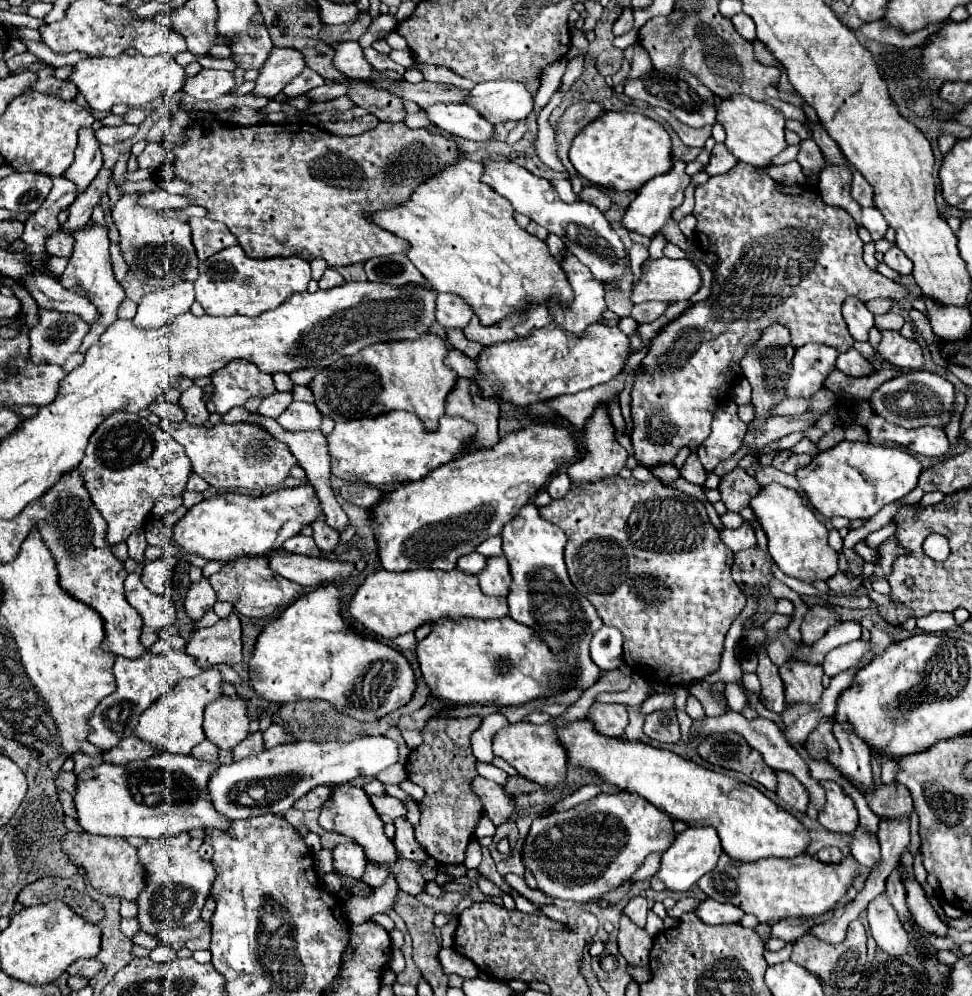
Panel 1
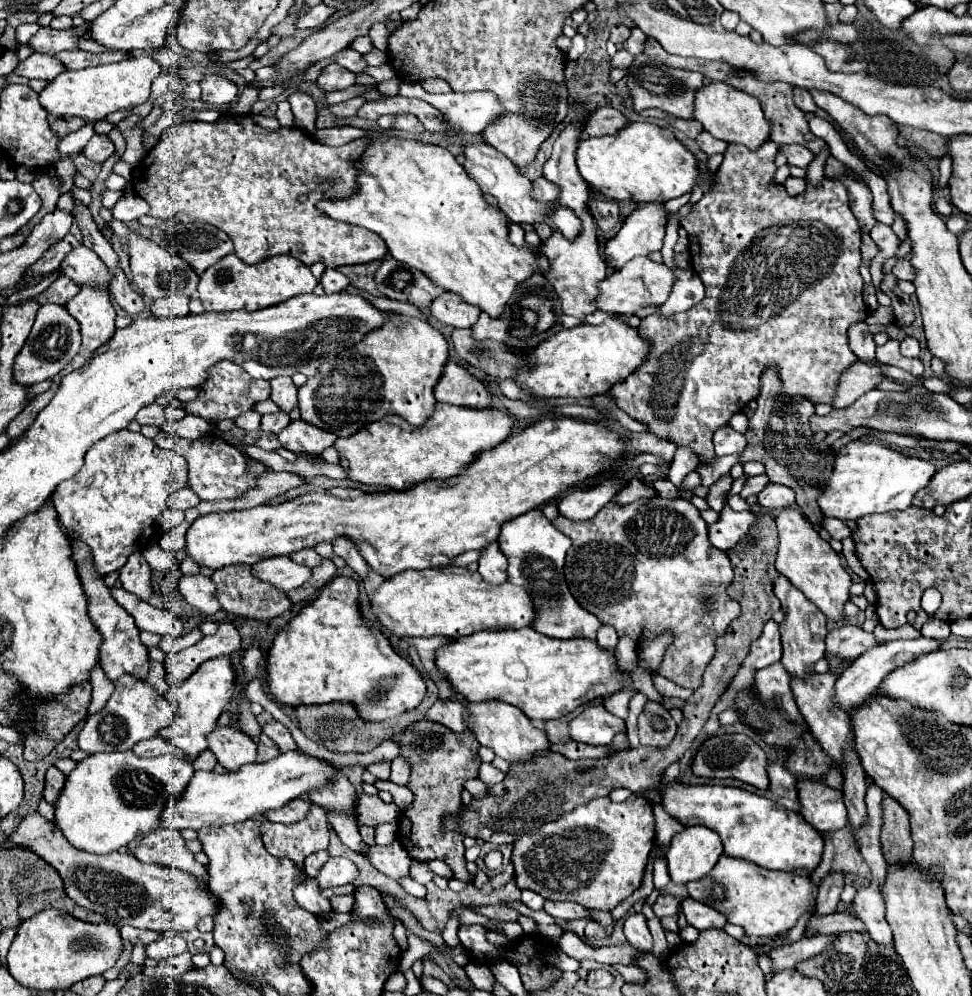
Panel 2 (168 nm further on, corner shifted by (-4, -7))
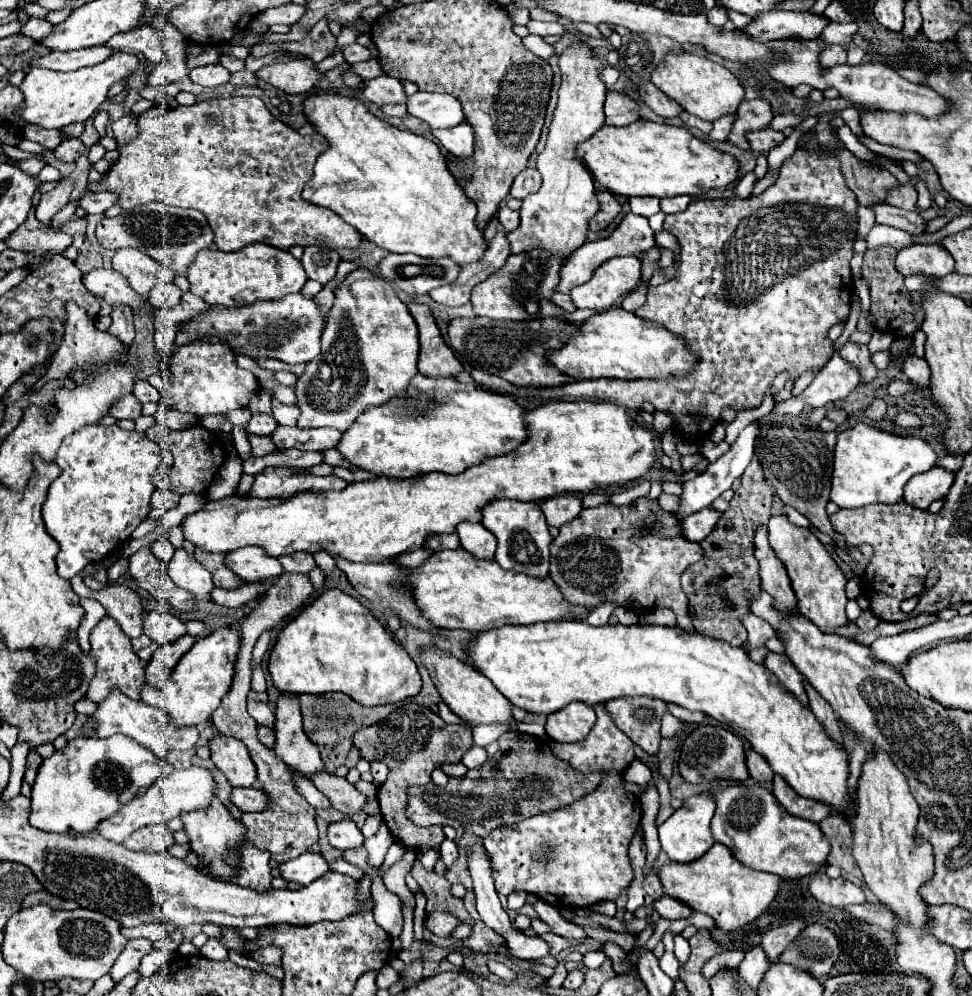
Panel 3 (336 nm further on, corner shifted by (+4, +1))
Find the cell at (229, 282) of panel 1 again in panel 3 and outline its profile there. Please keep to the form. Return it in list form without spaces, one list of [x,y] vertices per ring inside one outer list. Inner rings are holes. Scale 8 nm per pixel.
[[[254,243],[236,253],[222,253],[220,249],[204,249],[188,267],[190,291],[202,297],[208,305],[248,305],[256,301],[276,301],[288,293],[296,293],[306,283],[306,271],[302,263],[288,251],[266,243]]]

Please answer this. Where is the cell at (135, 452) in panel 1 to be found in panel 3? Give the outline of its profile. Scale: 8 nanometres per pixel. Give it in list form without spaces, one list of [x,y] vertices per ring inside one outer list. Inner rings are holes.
[[[96,425],[68,435],[68,439],[62,441],[56,463],[62,473],[48,489],[46,503],[42,505],[42,515],[48,515],[48,519],[44,517],[48,533],[60,543],[60,553],[56,555],[58,575],[70,581],[86,565],[96,563],[108,557],[112,551],[120,549],[130,539],[132,531],[148,517],[152,507],[150,497],[154,493],[152,477],[162,465],[162,447],[152,443],[144,433],[124,431],[118,425]]]

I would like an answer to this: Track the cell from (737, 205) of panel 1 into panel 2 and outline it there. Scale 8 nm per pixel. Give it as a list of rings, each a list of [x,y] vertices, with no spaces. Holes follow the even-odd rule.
[[[730,143],[726,149],[726,157],[716,173],[716,183],[712,185],[712,189],[708,193],[704,193],[704,197],[680,221],[680,225],[688,231],[692,269],[698,273],[700,281],[704,283],[704,293],[706,293],[704,299],[684,313],[674,313],[668,317],[664,317],[662,313],[652,313],[652,315],[644,317],[638,327],[640,333],[650,341],[650,353],[648,353],[644,365],[636,373],[632,373],[626,381],[612,385],[610,391],[606,391],[622,411],[626,411],[632,419],[642,421],[650,433],[654,433],[658,437],[666,437],[672,443],[676,443],[678,447],[690,447],[700,457],[700,461],[714,457],[714,445],[712,445],[714,431],[728,425],[728,421],[734,413],[742,411],[750,401],[754,401],[758,397],[760,377],[770,367],[776,367],[776,373],[782,381],[784,397],[790,397],[792,401],[808,399],[812,403],[830,403],[834,389],[838,385],[840,373],[856,361],[856,357],[852,355],[852,351],[848,347],[848,327],[852,323],[866,319],[866,303],[862,299],[864,281],[860,277],[860,229],[858,229],[856,217],[852,215],[850,205],[848,205],[846,185],[842,181],[834,181],[834,179],[822,179],[820,183],[810,183],[806,179],[806,191],[790,197],[784,187],[770,183],[772,175],[776,171],[776,165],[768,165],[768,163],[774,159],[766,157],[766,159],[754,161],[754,155],[768,155],[766,143],[760,145],[758,151],[752,151],[744,145]]]

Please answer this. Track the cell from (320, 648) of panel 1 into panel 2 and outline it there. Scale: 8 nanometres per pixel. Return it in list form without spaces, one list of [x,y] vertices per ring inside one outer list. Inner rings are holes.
[[[334,577],[314,599],[308,603],[274,639],[268,653],[268,683],[272,697],[282,705],[320,705],[332,701],[352,703],[360,715],[368,721],[384,721],[396,715],[402,715],[420,705],[426,695],[426,683],[416,667],[412,667],[404,657],[400,657],[384,633],[364,621],[358,609],[358,585],[350,577]]]

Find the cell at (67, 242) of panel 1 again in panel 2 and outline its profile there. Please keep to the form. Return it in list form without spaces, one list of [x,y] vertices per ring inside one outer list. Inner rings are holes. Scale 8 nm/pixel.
[[[84,245],[72,249],[66,255],[66,259],[62,261],[60,269],[76,285],[90,285],[94,289],[104,289],[104,291],[108,291],[110,281],[114,277],[108,271],[108,267],[100,261],[100,257],[92,249],[84,247]]]

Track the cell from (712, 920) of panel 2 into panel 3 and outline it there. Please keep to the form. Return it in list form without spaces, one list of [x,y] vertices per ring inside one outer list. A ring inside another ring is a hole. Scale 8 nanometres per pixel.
[[[668,895],[658,899],[654,903],[654,909],[660,913],[660,917],[666,917],[666,919],[688,919],[694,913],[688,905],[680,903],[678,899],[672,899]]]

